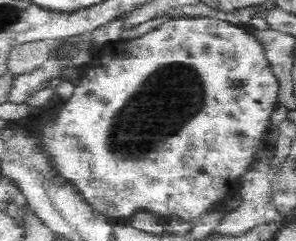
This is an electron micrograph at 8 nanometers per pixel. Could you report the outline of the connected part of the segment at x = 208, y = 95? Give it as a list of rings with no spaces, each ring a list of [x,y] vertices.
[[[175,17],[172,20],[165,21],[164,24],[161,24],[158,28],[155,28],[152,32],[145,34],[144,36],[134,38],[132,40],[120,40],[117,43],[107,44],[103,50],[92,52],[92,60],[89,62],[89,71],[87,75],[79,81],[79,85],[75,87],[75,92],[71,98],[66,102],[59,102],[59,115],[57,115],[57,121],[51,123],[51,125],[44,125],[39,127],[41,130],[41,135],[38,137],[44,144],[46,153],[48,153],[52,160],[57,166],[60,176],[63,177],[65,181],[69,181],[71,185],[79,188],[79,192],[83,194],[83,198],[89,202],[97,211],[100,211],[102,214],[108,215],[109,217],[115,217],[115,219],[123,219],[125,217],[132,216],[137,212],[153,212],[158,215],[172,215],[176,219],[184,220],[185,222],[192,222],[196,220],[203,211],[207,211],[211,205],[215,205],[226,198],[231,198],[239,194],[240,184],[239,179],[241,175],[245,173],[245,169],[249,167],[259,143],[261,143],[261,137],[265,133],[269,132],[270,120],[273,116],[273,113],[280,110],[278,105],[278,92],[280,89],[278,80],[274,75],[274,71],[271,70],[269,63],[265,60],[264,54],[261,48],[261,45],[255,38],[251,37],[249,32],[245,32],[243,28],[235,26],[235,24],[227,23],[226,21],[214,20],[213,18],[198,17],[198,18],[177,18]]]

